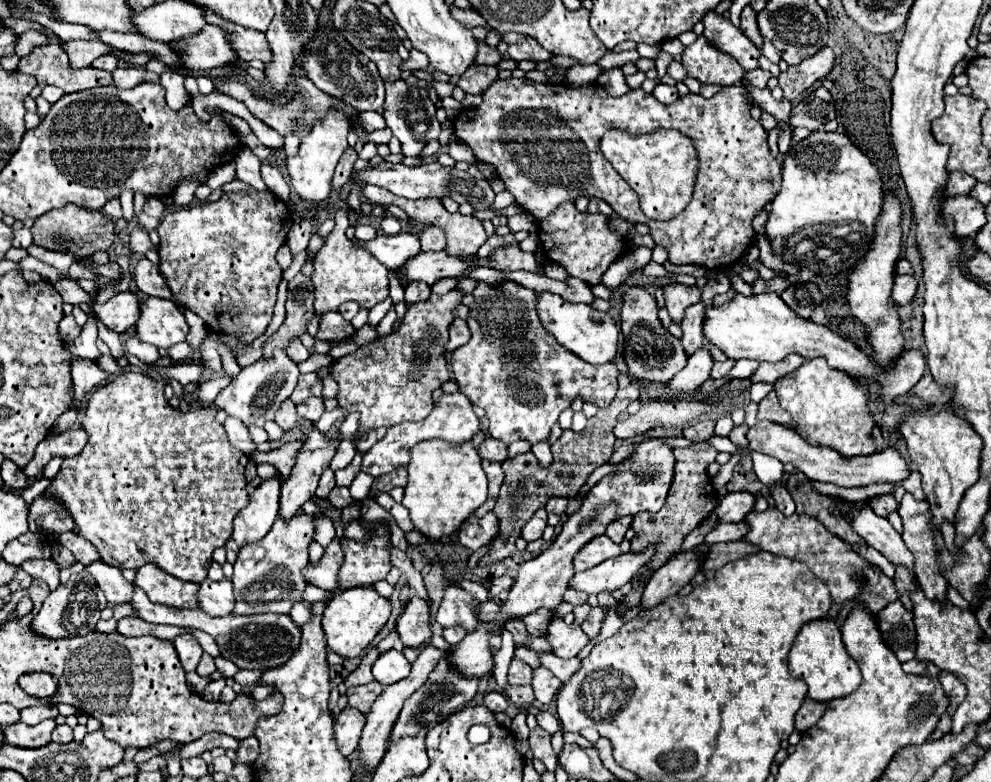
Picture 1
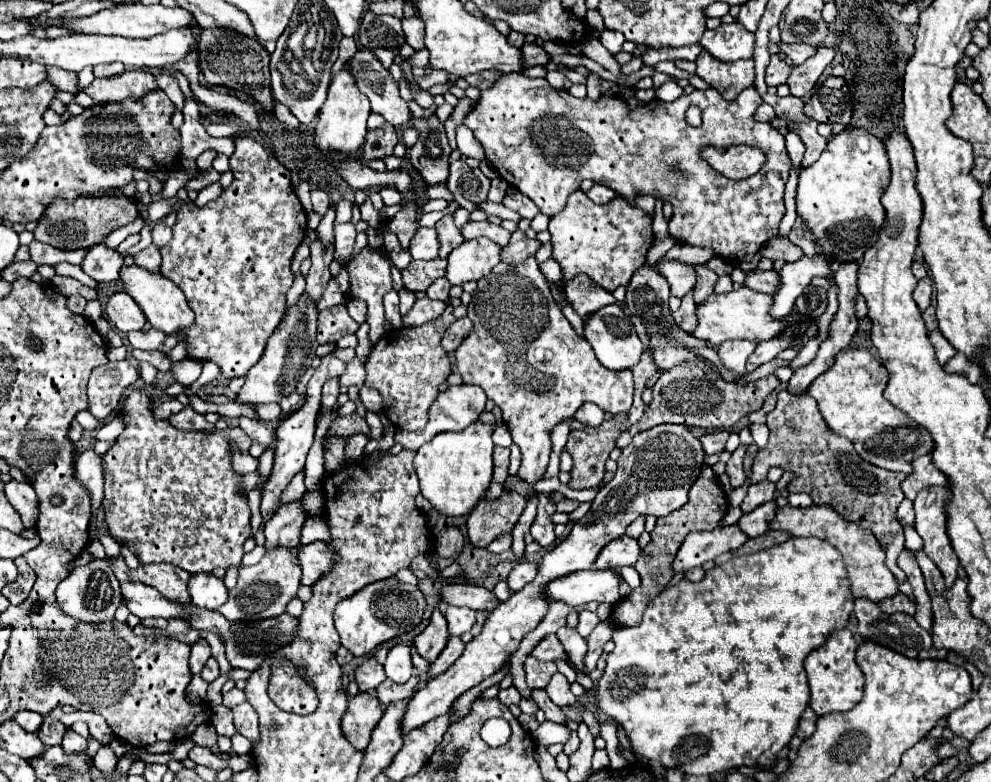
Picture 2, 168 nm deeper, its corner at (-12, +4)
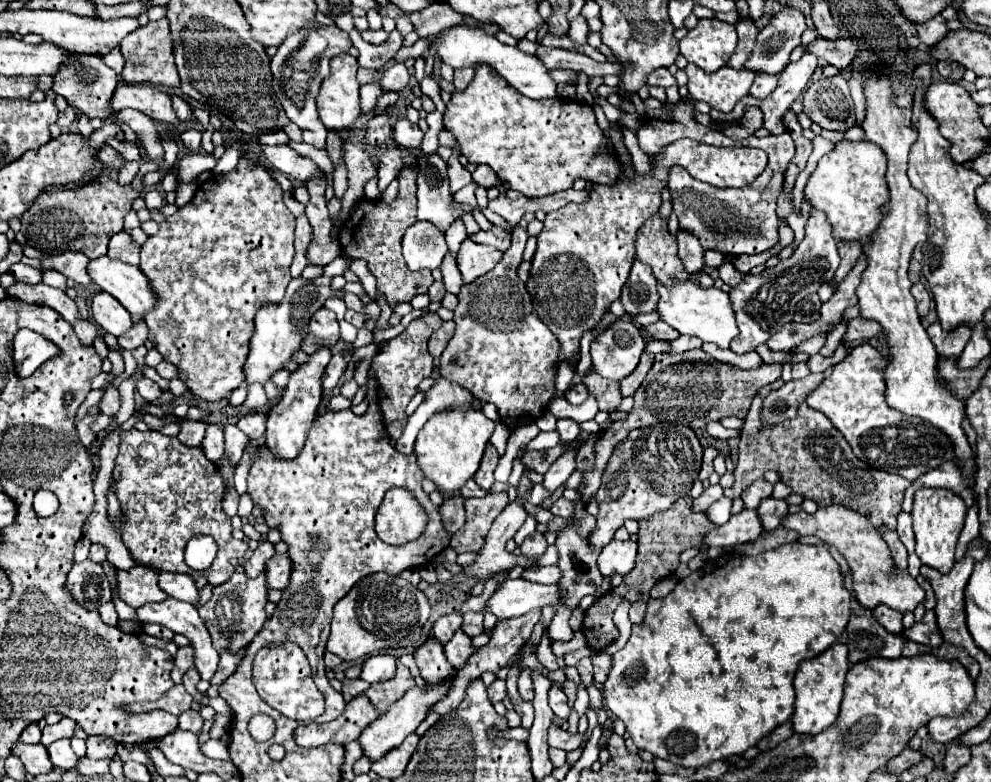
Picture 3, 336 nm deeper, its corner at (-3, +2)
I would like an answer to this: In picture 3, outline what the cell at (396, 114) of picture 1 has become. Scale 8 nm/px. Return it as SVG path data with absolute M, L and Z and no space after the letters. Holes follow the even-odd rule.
M438 154L434 156L422 156L426 162L420 162L420 174L418 174L418 220L432 222L442 234L460 220L464 214L472 214L474 208L468 204L460 204L452 198L452 192L448 188L448 176L446 176L446 164Z

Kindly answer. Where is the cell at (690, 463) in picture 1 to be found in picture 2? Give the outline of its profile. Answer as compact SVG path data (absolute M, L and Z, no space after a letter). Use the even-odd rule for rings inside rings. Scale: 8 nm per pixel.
M705 464L703 470L701 470L701 476L695 480L693 488L689 490L689 502L685 506L681 506L677 512L671 512L669 516L657 518L655 530L651 532L651 542L641 550L641 556L635 564L635 570L639 570L639 576L641 576L641 586L635 588L627 598L623 598L619 604L613 606L611 620L613 620L615 626L637 626L637 624L641 624L643 610L653 602L653 598L657 598L669 586L669 582L673 578L671 562L673 562L679 546L683 544L685 536L689 532L697 532L697 530L715 530L719 520L725 516L727 506L729 506L729 500L727 500L725 490L717 482L717 476L713 474L711 466Z

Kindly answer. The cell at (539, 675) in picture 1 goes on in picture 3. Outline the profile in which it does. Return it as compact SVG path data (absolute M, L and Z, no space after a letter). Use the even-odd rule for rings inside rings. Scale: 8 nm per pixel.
M556 684L550 688L550 708L554 710L554 714L556 714L560 720L568 720L568 716L570 716L568 698L566 698L566 694L562 692L562 688L556 686Z

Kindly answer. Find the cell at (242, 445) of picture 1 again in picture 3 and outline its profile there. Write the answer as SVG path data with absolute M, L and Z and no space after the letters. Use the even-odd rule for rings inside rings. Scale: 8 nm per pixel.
M250 412L238 420L238 428L256 444L264 442L266 432L266 414L264 412Z

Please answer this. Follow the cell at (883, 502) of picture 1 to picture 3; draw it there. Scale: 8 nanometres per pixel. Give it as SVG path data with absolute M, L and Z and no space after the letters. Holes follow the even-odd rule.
M900 512L896 532L898 532L902 544L906 546L906 550L912 554L912 552L914 552L914 532L912 532L912 516L910 516L910 514Z

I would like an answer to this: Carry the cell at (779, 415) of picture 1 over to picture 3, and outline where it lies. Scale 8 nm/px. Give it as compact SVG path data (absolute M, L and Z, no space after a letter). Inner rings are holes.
M806 402L800 404L796 418L778 426L764 426L760 420L750 422L746 416L742 430L766 430L766 436L762 442L740 436L740 456L734 472L736 482L732 488L724 490L726 498L738 498L742 490L756 482L766 470L776 470L780 480L790 486L792 492L812 498L818 506L844 504L866 516L880 534L896 530L896 516L902 510L904 490L910 486L910 482L898 474L882 472L866 462L860 462L832 422L818 410L812 410ZM812 430L816 430L816 436Z

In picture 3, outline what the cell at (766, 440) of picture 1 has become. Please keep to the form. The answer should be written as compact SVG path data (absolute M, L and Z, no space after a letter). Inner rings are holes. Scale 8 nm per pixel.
M946 462L936 470L930 470L926 474L922 474L904 494L904 504L902 510L910 512L913 508L914 492L918 488L950 488L952 492L956 492L968 506L974 504L974 494L972 494L972 476L966 478L964 472L960 470L960 466L956 466L956 462Z

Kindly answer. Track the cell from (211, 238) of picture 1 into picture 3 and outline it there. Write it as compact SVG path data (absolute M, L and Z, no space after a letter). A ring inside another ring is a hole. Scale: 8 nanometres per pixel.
M240 158L238 166L232 172L212 174L208 180L204 180L198 186L194 198L184 208L180 208L174 216L164 220L160 224L160 230L154 236L148 236L148 240L144 242L142 252L140 252L140 270L152 282L152 290L156 290L156 306L152 306L152 310L148 314L144 314L144 322L148 324L150 340L154 342L154 348L162 354L164 360L178 366L178 372L180 372L178 378L186 384L186 388L194 396L216 402L216 400L222 400L224 396L228 396L232 390L236 390L244 382L244 362L248 358L248 346L250 346L250 338L254 334L254 314L264 304L280 302L280 298L284 298L286 286L292 278L290 276L292 260L294 260L294 214L284 206L282 188L278 186L278 182L274 182L270 178L266 168L262 168L260 164L254 164L252 160L246 160L246 158Z

